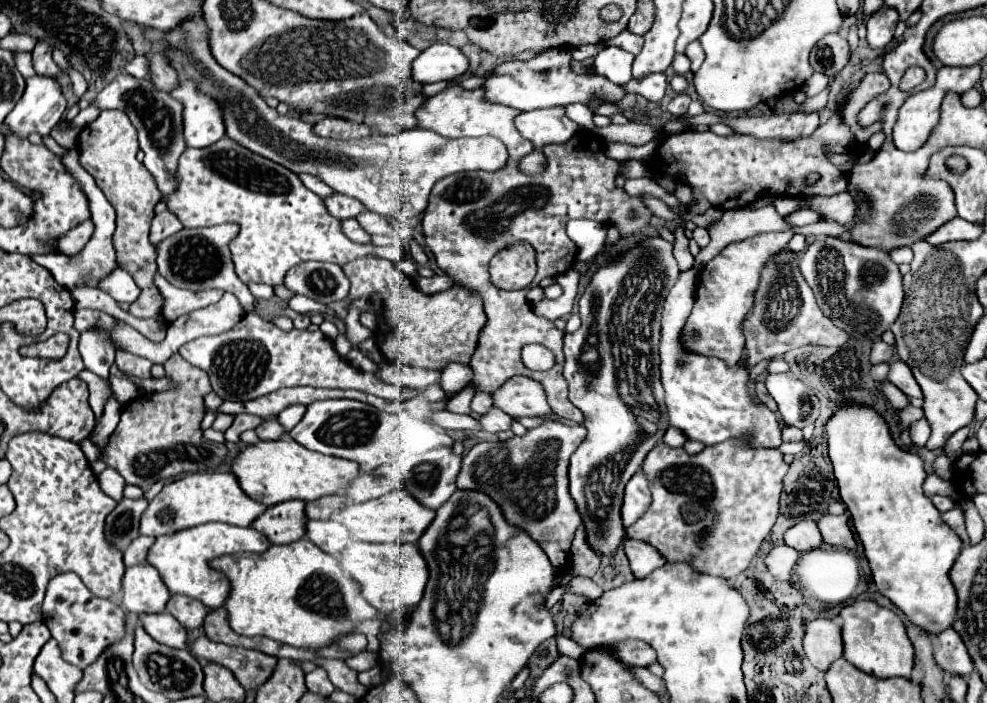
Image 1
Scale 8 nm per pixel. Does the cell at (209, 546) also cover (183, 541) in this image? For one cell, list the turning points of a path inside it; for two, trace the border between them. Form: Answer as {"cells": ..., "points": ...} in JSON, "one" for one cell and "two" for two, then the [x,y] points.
{"cells":"one","points":[[205,551]]}

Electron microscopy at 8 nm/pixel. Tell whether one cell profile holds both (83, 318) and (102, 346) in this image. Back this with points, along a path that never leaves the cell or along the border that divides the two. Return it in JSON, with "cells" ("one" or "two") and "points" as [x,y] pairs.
{"cells":"two","points":[[80,332],[87,331],[89,330],[89,328],[103,326],[103,328],[107,330],[108,333],[110,333]]}

